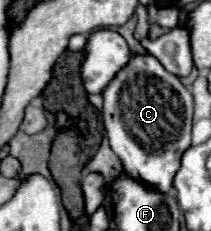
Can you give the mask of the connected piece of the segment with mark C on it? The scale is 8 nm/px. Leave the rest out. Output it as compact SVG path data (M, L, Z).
M132 54L130 62L104 88L102 96L104 128L124 170L160 192L172 190L180 158L190 148L194 102L188 88L152 54Z

